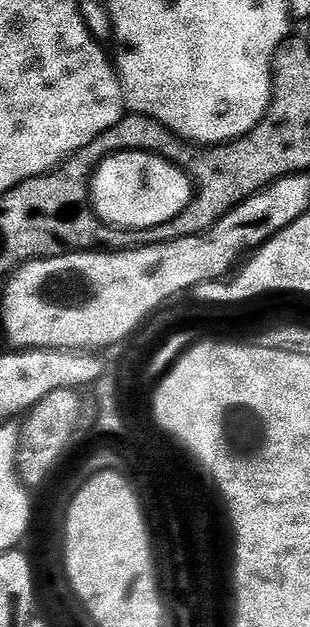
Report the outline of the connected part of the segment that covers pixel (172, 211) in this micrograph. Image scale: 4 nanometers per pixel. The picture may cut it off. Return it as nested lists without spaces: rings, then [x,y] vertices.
[[[129,151],[104,159],[92,180],[92,207],[97,217],[113,228],[138,230],[167,224],[183,213],[195,197],[195,186],[175,186],[183,169],[175,176],[167,174],[169,180],[161,180],[162,158],[152,152]]]

